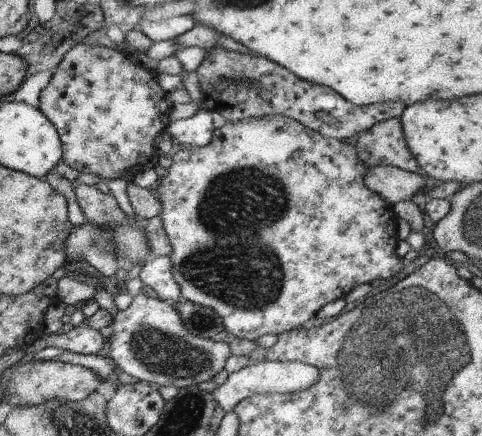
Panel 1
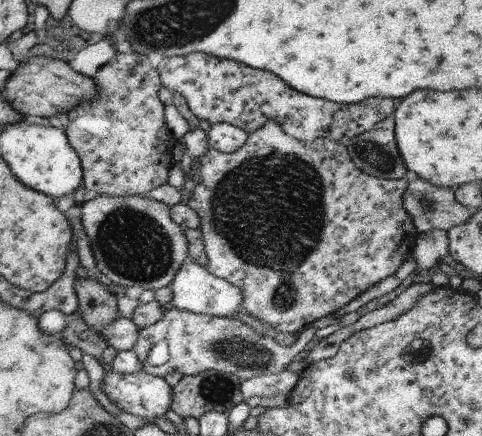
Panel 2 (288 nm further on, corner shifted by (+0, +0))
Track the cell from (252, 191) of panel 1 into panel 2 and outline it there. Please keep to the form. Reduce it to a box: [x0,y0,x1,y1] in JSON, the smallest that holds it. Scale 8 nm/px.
[187,118,417,334]

